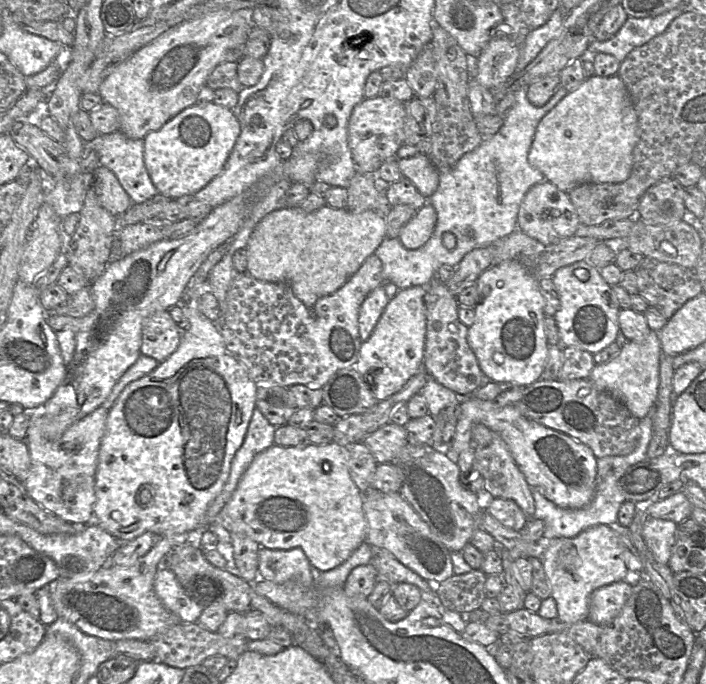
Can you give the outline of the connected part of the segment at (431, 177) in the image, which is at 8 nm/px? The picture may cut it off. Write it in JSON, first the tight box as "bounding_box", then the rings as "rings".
{"bounding_box":[398,153,439,197],"rings":[[[424,153],[398,159],[398,166],[403,177],[409,179],[425,197],[430,197],[439,185],[439,172]]]}

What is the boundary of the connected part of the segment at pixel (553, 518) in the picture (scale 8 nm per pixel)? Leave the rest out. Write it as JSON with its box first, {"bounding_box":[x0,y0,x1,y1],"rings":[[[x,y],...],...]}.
{"bounding_box":[532,406,655,539],"rings":[[[655,406],[640,420],[641,436],[638,446],[633,452],[627,455],[612,455],[597,458],[596,492],[593,500],[587,506],[576,509],[560,507],[544,497],[539,491],[532,491],[535,503],[535,511],[532,518],[540,519],[545,523],[543,537],[546,539],[572,538],[592,526],[598,524],[610,526],[618,522],[618,511],[626,501],[620,488],[619,480],[627,468],[648,459],[647,449],[653,434],[652,417],[654,413]]]}

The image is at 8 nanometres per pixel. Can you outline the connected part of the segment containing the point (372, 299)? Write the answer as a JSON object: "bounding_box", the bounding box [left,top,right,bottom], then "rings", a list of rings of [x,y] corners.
{"bounding_box":[358,283,388,342],"rings":[[[384,283],[371,291],[362,302],[358,314],[359,334],[362,342],[370,337],[388,302]]]}

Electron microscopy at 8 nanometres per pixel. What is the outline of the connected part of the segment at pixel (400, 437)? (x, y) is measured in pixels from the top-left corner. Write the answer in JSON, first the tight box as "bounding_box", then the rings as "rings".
{"bounding_box":[362,423,408,463],"rings":[[[387,423],[362,441],[379,463],[390,463],[408,443],[404,426]]]}

